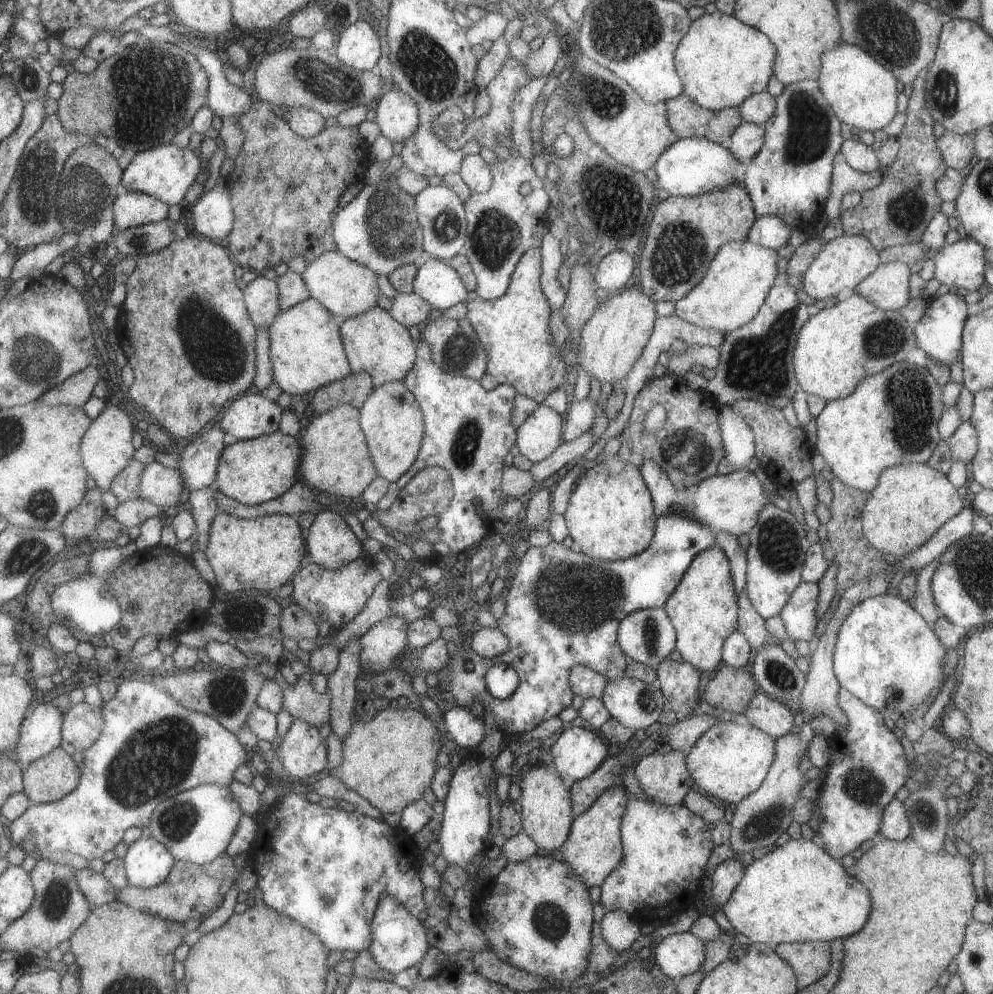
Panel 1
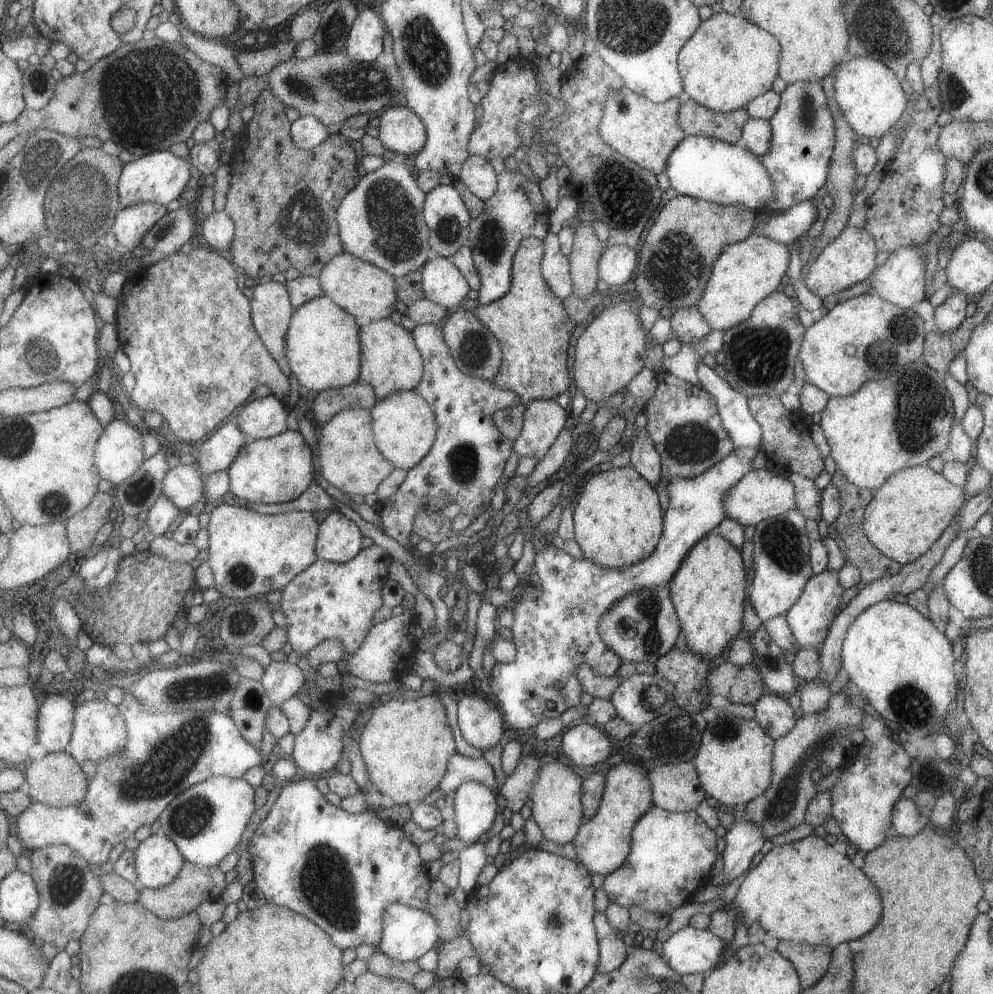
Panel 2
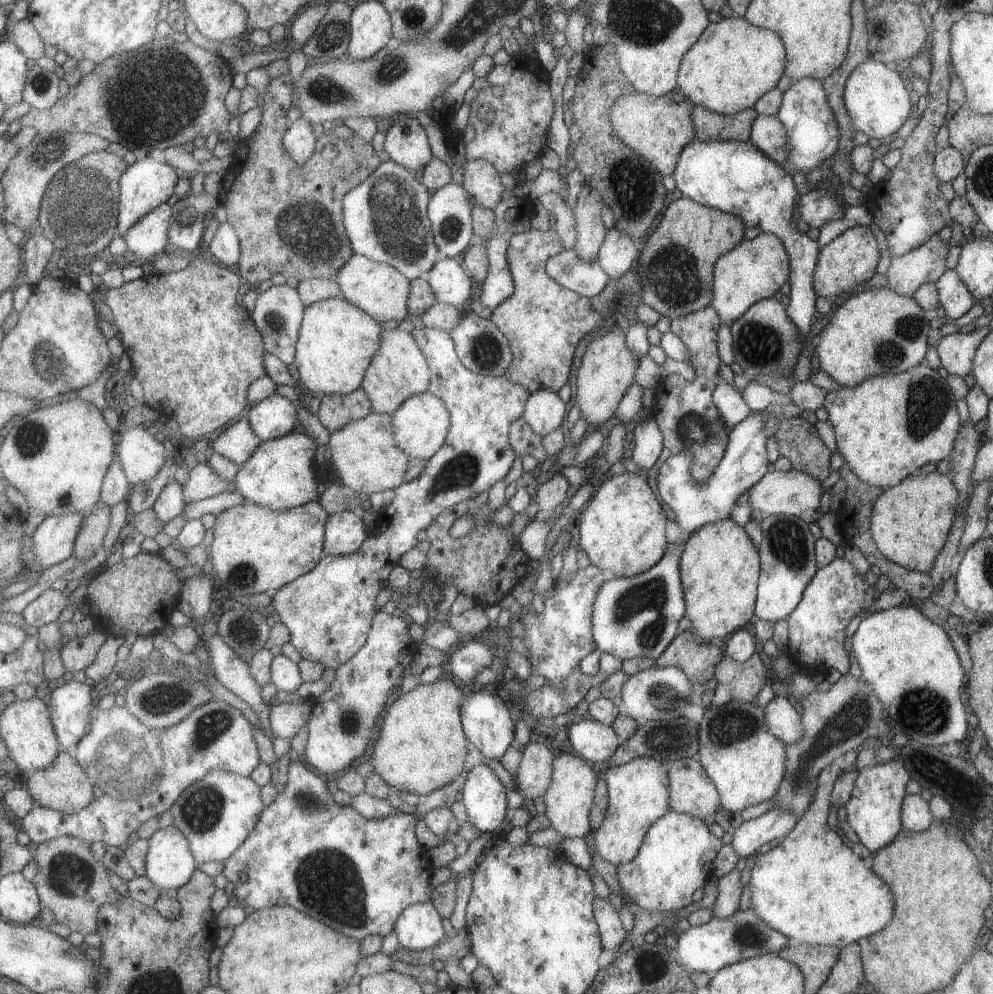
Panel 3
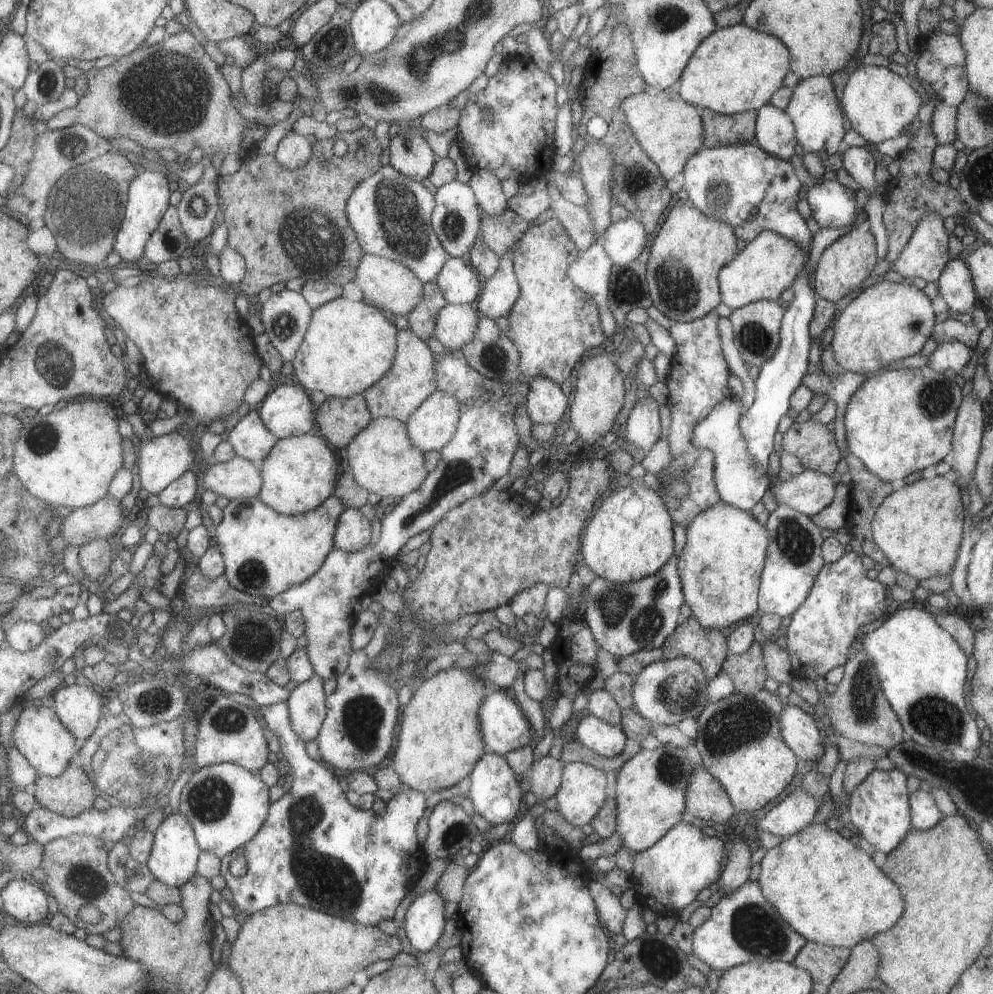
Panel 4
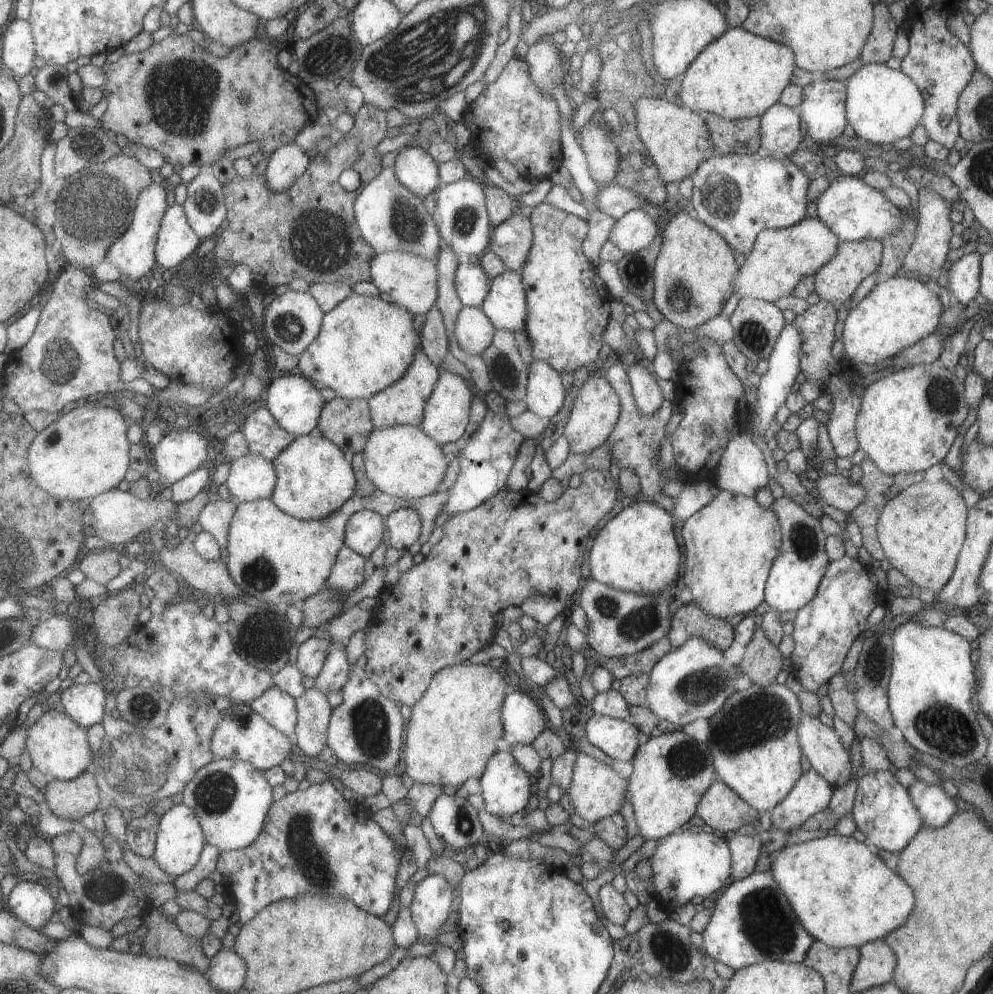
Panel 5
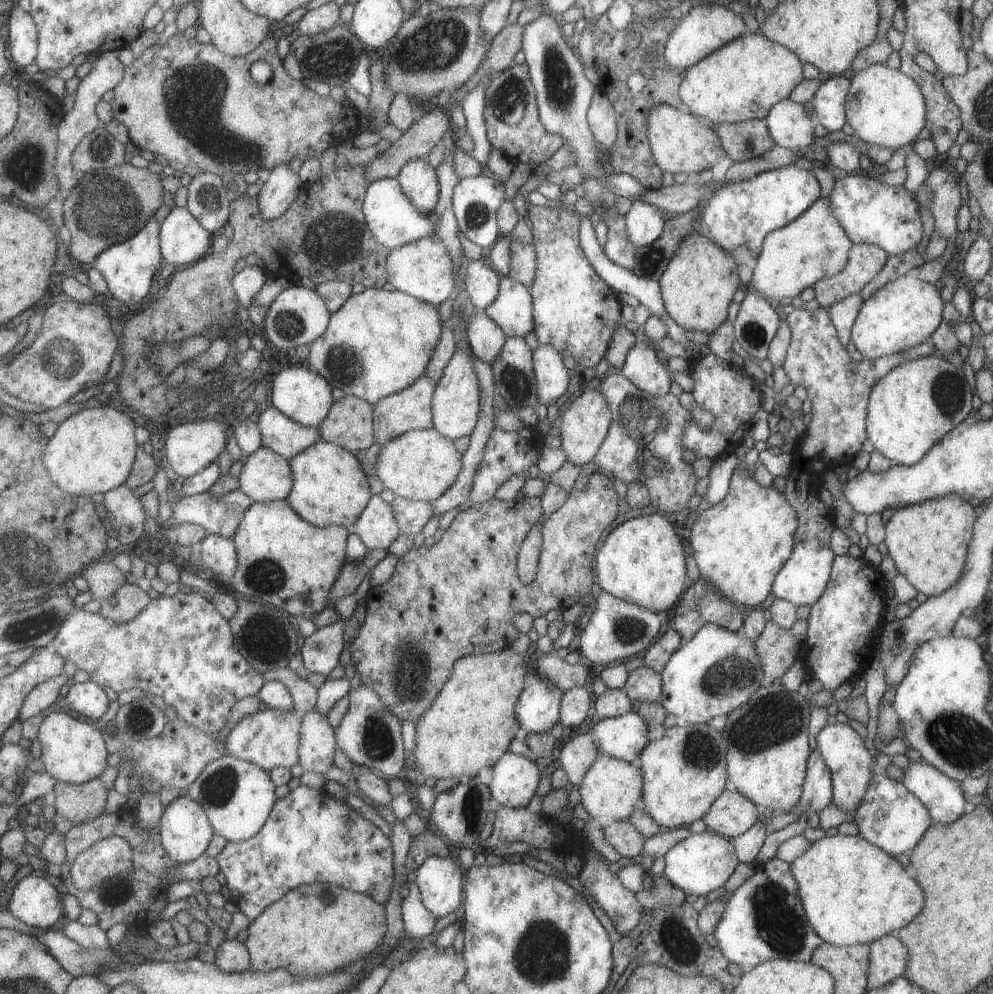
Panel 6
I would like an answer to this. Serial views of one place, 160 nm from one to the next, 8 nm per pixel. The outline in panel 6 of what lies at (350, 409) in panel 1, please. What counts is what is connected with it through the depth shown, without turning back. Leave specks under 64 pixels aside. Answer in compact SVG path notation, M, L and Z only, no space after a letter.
M415 429L381 445L376 460L376 474L384 484L384 488L391 490L395 497L423 501L427 505L431 501L437 500L440 494L454 484L462 467L461 457L462 454L455 448L453 441L442 437L435 429Z

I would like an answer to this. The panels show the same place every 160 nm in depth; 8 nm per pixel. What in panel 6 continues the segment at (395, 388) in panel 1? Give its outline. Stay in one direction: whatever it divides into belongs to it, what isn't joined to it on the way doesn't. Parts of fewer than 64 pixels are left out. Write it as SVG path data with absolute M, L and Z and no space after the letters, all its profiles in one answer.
M457 345L449 362L443 369L441 378L434 387L431 408L432 428L439 432L442 437L452 441L459 437L469 436L476 425L479 401L480 390L472 358L463 345Z

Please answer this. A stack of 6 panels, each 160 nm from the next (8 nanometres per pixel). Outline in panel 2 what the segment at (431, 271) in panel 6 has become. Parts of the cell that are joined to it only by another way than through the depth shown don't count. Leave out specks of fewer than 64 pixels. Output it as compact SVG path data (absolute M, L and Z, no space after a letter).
M341 253L325 265L318 279L327 297L339 303L347 312L357 318L370 318L371 321L389 318L398 300L393 276L379 267L351 253Z

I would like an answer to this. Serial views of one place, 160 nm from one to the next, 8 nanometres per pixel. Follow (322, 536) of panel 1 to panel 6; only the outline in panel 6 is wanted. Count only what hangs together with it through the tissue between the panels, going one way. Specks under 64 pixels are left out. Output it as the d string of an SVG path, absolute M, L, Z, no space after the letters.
M379 495L371 497L370 504L350 531L359 533L369 549L384 551L400 534L392 506Z

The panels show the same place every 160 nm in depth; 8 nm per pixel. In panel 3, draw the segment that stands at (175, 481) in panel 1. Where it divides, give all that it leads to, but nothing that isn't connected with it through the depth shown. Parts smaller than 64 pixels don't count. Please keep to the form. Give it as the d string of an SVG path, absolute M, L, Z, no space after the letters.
M208 462L194 466L183 486L187 503L239 491L235 481L224 479Z

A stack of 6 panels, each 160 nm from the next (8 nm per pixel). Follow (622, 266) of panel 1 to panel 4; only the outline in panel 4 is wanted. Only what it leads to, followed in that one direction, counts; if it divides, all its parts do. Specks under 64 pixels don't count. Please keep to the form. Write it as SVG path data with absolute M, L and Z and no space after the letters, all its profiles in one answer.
M628 214L624 219L610 223L596 242L603 247L613 266L621 267L640 256L647 246L647 235L643 224Z

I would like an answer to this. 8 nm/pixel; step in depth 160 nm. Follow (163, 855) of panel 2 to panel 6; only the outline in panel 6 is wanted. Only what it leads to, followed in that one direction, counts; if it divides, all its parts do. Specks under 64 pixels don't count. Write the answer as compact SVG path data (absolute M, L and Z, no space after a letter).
M187 795L185 797L178 796L168 804L165 814L162 816L160 835L165 850L173 860L180 863L190 863L207 853L216 832L206 808L193 797Z

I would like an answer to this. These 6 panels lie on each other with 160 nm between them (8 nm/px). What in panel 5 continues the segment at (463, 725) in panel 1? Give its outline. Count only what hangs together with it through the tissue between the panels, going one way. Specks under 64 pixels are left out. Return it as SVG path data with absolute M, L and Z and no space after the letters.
M515 688L501 700L501 738L511 745L530 743L547 727L538 702L525 690Z

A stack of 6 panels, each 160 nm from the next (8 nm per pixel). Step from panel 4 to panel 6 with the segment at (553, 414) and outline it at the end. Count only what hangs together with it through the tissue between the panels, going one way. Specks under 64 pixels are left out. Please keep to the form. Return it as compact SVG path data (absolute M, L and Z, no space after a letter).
M543 344L532 352L532 367L540 403L546 408L567 390L567 368L563 365L561 353L551 345Z

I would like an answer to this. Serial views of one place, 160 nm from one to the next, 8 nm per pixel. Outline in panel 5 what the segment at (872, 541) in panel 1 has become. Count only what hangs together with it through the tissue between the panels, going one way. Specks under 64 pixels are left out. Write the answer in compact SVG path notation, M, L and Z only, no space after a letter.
M923 479L885 502L875 524L876 536L892 569L918 589L927 588L937 594L947 584L956 566L963 545L966 517L967 507L958 484L944 479L938 482Z

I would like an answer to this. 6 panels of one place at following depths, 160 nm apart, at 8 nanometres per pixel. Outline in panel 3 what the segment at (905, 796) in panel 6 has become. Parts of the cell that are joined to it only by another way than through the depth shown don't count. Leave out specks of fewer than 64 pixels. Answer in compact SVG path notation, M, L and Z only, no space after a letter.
M897 756L888 762L859 770L851 798L846 802L846 819L859 838L859 845L865 846L871 854L886 847L902 829L900 812L905 784L909 779L902 760Z

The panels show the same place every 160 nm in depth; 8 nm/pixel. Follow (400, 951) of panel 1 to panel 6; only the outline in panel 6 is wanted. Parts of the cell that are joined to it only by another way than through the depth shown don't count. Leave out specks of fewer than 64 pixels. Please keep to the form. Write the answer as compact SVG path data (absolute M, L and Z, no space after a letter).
M428 856L416 868L415 876L421 902L434 917L454 912L461 905L464 870L451 856Z

